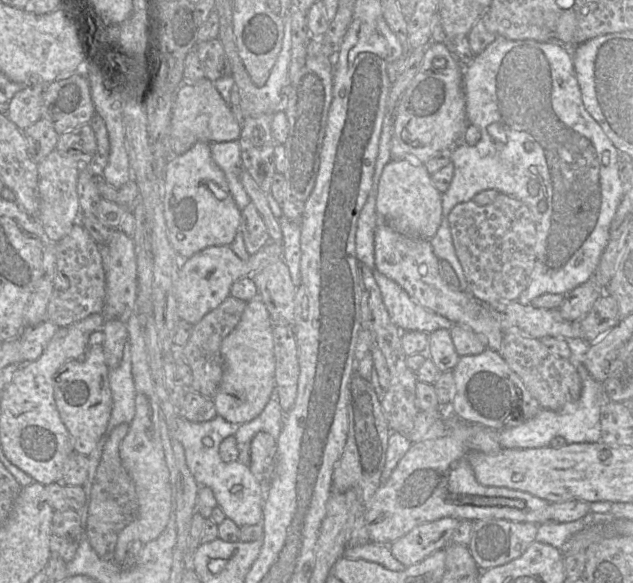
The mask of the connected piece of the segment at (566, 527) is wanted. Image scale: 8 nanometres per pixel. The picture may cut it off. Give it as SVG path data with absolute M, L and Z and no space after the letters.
M589 512L581 519L573 522L558 523L548 521L538 525L535 541L549 544L562 550L568 539L575 533L593 524L610 522L614 518L610 513Z

